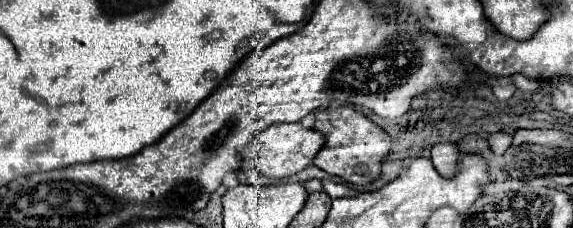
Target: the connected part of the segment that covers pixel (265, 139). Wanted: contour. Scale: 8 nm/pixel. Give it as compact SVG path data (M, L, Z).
M274 123L260 131L246 147L246 161L258 173L270 179L288 179L312 163L316 153L324 147L324 135L316 129L306 129L302 123Z

